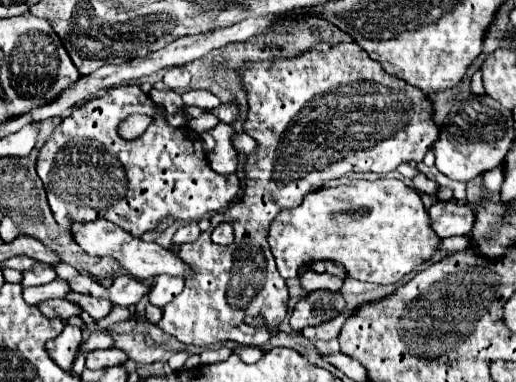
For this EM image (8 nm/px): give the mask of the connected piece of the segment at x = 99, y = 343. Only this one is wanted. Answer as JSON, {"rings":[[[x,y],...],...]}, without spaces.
{"rings":[[[94,331],[78,349],[78,355],[80,353],[86,353],[86,347],[94,347],[94,349],[110,349],[114,347],[114,339],[108,331]]]}

